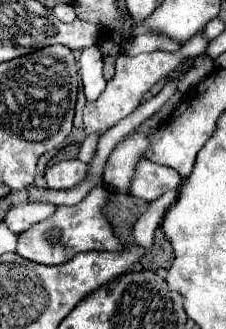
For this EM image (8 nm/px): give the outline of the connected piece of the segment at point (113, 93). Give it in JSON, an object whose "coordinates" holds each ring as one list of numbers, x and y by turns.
{"coordinates":[[156,51,156,53,142,53,142,55,136,55,136,57,122,57,120,55,116,59,116,73,108,81,108,85,106,85,104,93,100,95,100,99,96,103,86,103,86,107,84,107,84,129,86,129,86,135,92,133,92,131,104,133,110,127,114,127,120,119,128,117,140,105,140,99,162,77,166,77,170,71,174,71,180,61,182,61,182,53,180,51,176,51,176,53]]}

